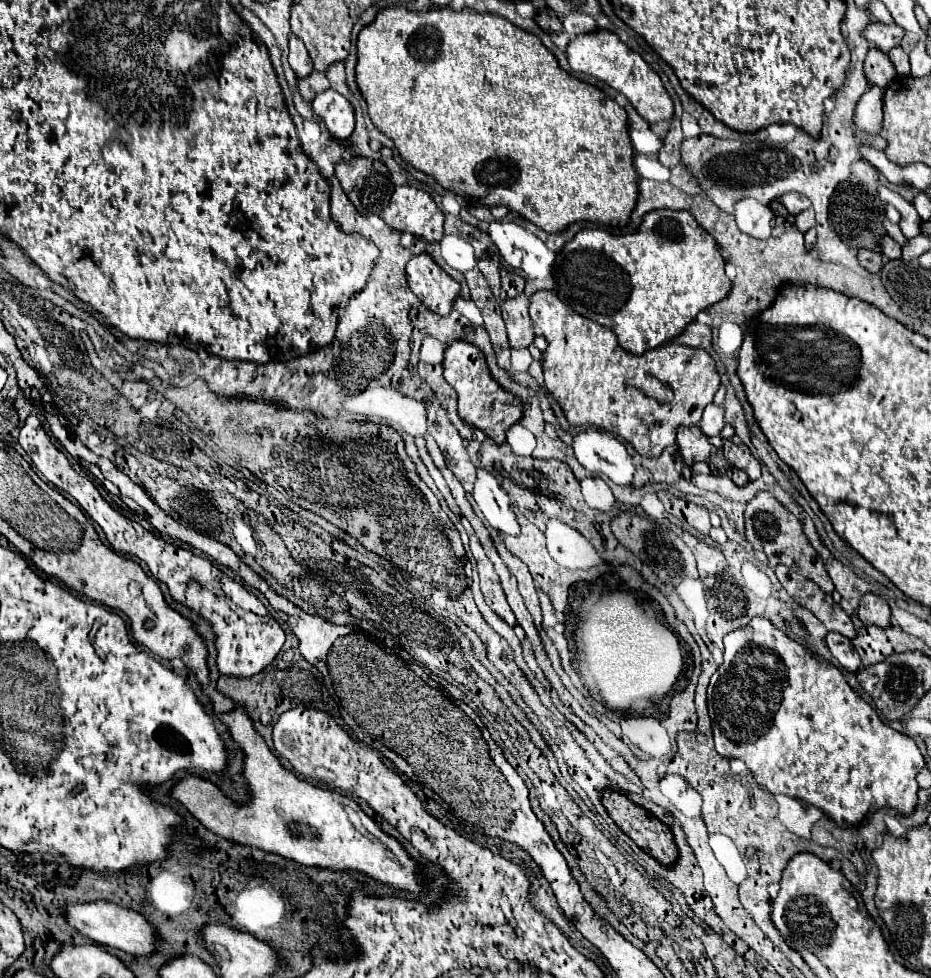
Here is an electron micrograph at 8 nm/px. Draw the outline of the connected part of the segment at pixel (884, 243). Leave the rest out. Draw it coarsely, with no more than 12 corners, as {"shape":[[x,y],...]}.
{"shape":[[890,235],[880,239],[884,257],[900,259],[902,247]]}

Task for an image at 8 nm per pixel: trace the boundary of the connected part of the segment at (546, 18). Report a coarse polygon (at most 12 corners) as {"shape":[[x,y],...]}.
{"shape":[[548,7],[536,13],[536,21],[544,31],[562,31],[558,15]]}

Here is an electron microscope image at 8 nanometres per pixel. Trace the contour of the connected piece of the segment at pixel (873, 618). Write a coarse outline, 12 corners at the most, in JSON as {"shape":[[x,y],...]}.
{"shape":[[874,593],[860,599],[858,619],[864,625],[890,625],[890,607]]}

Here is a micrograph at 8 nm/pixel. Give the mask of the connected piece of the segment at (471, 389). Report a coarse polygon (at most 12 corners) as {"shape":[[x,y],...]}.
{"shape":[[472,343],[446,347],[444,379],[460,419],[496,443],[522,401],[490,375]]}

